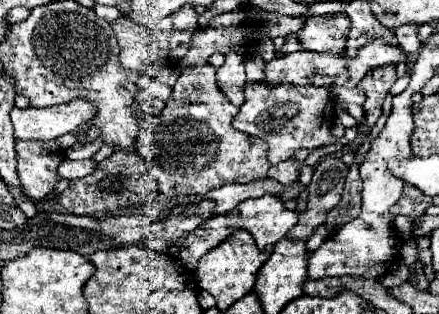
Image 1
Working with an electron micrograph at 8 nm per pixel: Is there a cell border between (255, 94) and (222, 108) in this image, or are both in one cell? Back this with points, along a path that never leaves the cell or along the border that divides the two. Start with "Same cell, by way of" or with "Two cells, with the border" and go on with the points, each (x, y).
Two cells, with the border (238, 109), (232, 123), (234, 129), (263, 139), (269, 147), (268, 161), (273, 166)

